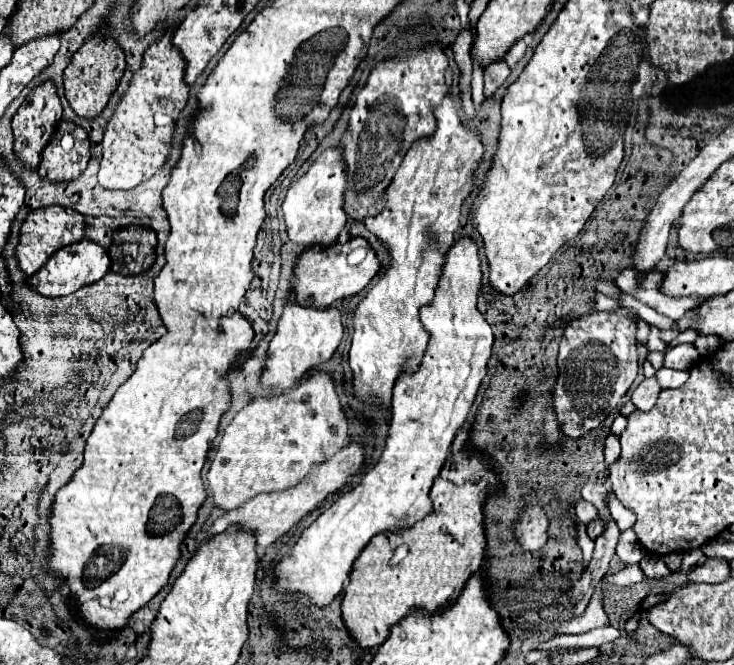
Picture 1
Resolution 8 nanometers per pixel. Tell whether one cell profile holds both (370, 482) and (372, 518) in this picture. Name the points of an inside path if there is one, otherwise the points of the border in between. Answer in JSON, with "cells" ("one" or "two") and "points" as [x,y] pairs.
{"cells":"one","points":[[365,502]]}

